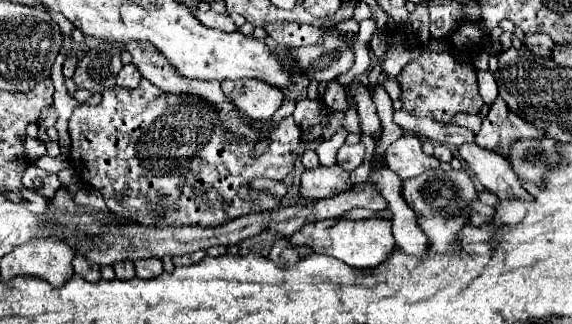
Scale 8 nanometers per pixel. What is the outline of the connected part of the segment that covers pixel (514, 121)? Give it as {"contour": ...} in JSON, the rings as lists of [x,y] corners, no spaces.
{"contour":[[[502,98],[490,106],[488,116],[482,120],[482,130],[476,134],[474,142],[480,148],[498,152],[504,158],[510,158],[510,146],[526,138],[542,138],[546,132],[538,130],[534,124],[518,118]]]}

